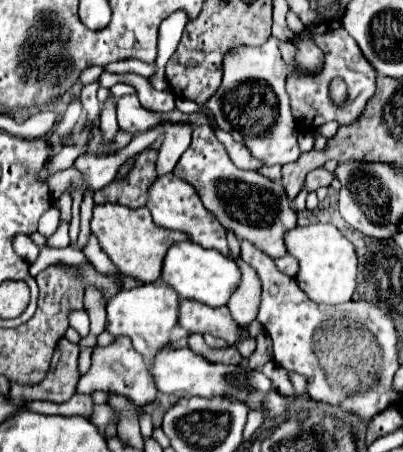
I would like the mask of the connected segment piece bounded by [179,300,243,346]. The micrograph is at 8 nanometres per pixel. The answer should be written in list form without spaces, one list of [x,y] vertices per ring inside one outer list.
[[[181,300],[179,326],[183,326],[189,332],[199,332],[199,334],[209,332],[215,338],[225,340],[229,346],[235,346],[243,332],[239,324],[231,320],[227,306],[207,308],[207,304],[199,304],[197,300]]]

